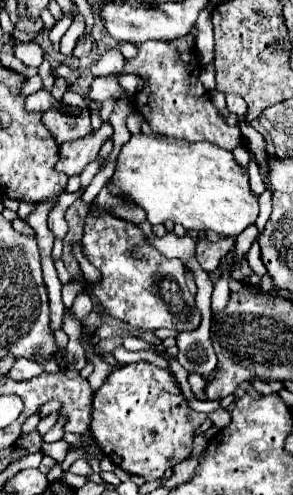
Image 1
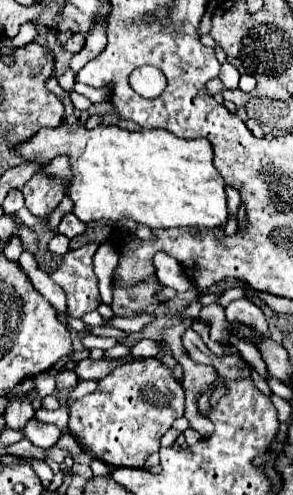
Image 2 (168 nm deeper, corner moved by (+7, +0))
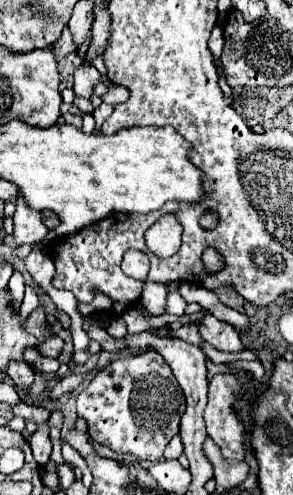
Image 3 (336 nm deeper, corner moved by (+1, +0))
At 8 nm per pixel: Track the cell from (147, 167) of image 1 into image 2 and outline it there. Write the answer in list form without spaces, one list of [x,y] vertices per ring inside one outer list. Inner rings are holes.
[[[59,124],[57,128],[43,128],[29,140],[15,148],[25,162],[35,162],[41,168],[49,166],[55,156],[67,156],[71,166],[71,180],[65,188],[65,196],[73,202],[73,214],[83,222],[95,220],[133,220],[149,228],[171,228],[171,226],[225,226],[227,222],[227,200],[225,184],[213,166],[213,148],[209,140],[183,140],[163,128],[129,132],[119,126],[97,126],[85,130],[77,124]]]

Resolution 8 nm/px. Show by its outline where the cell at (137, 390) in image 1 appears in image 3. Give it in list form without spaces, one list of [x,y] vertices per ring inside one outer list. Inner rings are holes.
[[[153,350],[113,360],[77,396],[77,416],[87,420],[87,432],[93,440],[111,448],[117,454],[133,456],[135,460],[147,462],[159,462],[163,458],[165,446],[179,432],[179,420],[183,410],[185,410],[183,390],[177,386],[175,376],[171,374],[171,366],[167,366],[167,362],[163,362],[163,356],[155,354]]]

